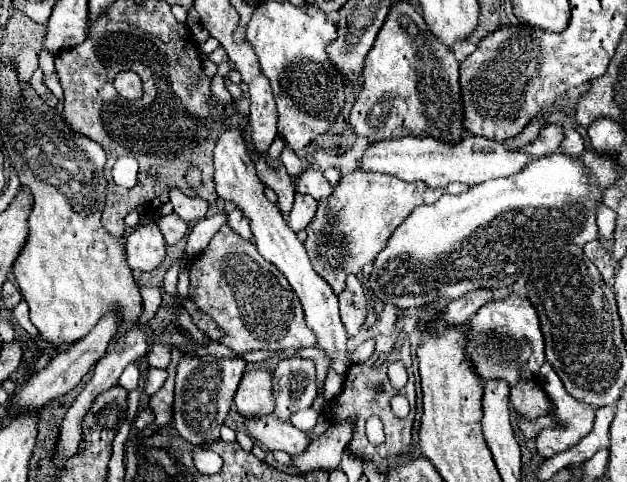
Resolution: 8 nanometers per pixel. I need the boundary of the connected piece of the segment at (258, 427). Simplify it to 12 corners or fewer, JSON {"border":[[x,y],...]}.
{"border":[[246,418],[248,434],[272,452],[298,456],[308,434],[276,418]]}

